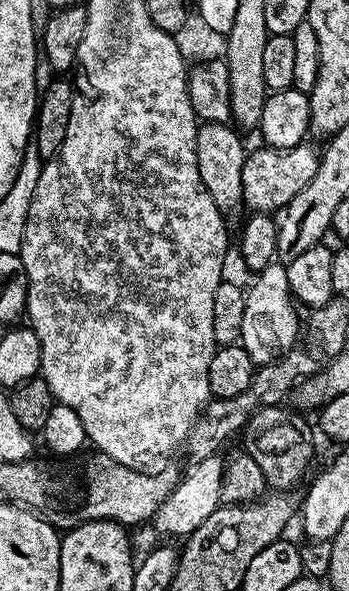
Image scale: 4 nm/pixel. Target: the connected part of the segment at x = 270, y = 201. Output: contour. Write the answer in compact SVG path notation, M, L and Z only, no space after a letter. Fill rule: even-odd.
M305 142L293 148L270 148L259 146L247 153L242 166L242 194L244 204L252 207L253 213L266 212L279 213L288 207L298 190L318 174L320 165L320 152L312 149L311 143Z

